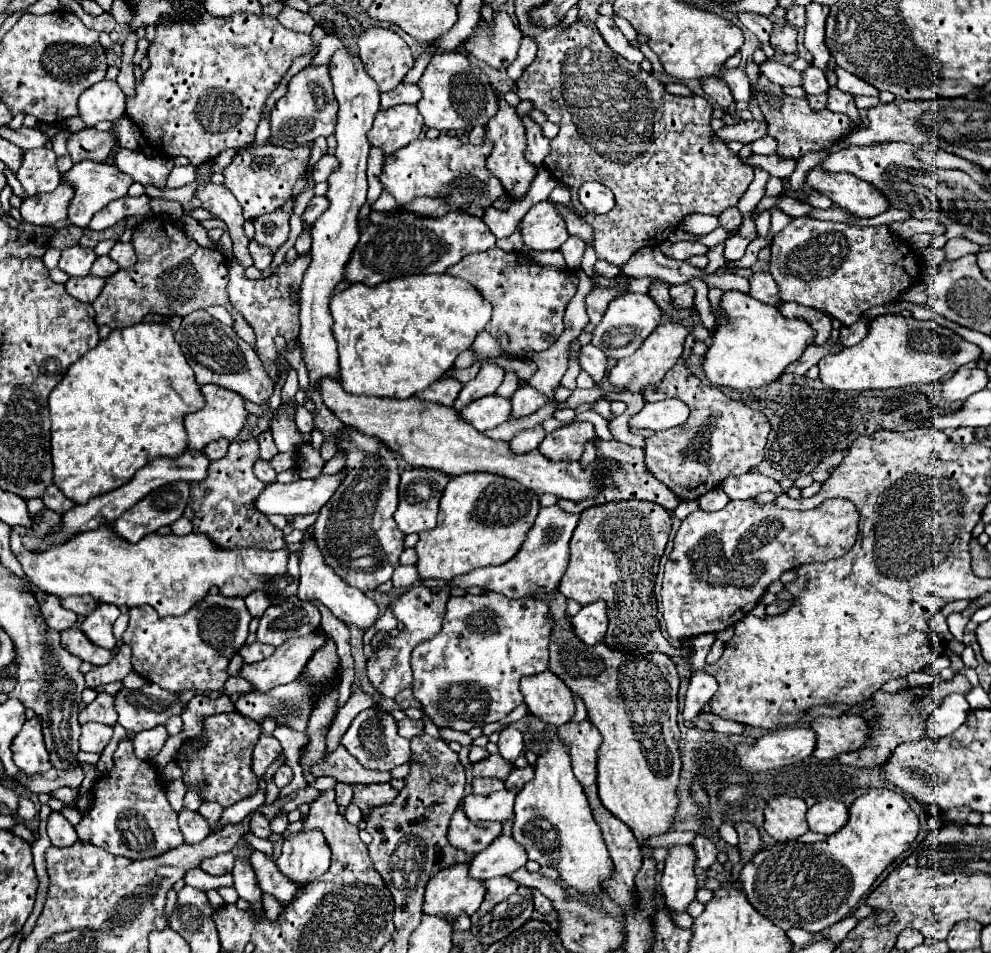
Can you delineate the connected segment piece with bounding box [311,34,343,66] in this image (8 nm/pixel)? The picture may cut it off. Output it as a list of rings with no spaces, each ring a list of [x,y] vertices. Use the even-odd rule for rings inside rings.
[[[327,34],[323,40],[321,40],[321,46],[319,46],[319,52],[315,54],[315,58],[311,60],[311,66],[319,66],[319,64],[329,64],[331,56],[335,54],[335,50],[341,50],[343,48],[343,40],[337,36],[337,34]]]

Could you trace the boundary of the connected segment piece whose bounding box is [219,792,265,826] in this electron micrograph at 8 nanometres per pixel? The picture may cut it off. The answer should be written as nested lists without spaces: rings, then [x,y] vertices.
[[[257,792],[253,798],[249,798],[249,800],[241,800],[239,804],[233,804],[231,808],[227,808],[227,810],[223,812],[223,816],[221,816],[221,820],[219,820],[221,826],[241,822],[249,812],[261,808],[261,806],[263,806],[263,800],[265,800],[265,792]]]

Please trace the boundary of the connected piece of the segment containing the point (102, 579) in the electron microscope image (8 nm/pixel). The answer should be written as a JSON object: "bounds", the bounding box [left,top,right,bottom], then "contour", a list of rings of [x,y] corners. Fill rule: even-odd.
{"bounds":[11,508,289,616],"contour":[[[45,508],[31,516],[31,528],[11,528],[11,550],[27,578],[43,592],[59,598],[89,594],[105,604],[129,608],[149,604],[159,616],[183,616],[193,604],[203,600],[211,586],[217,586],[223,596],[245,598],[253,590],[271,592],[271,588],[265,588],[265,578],[287,572],[289,550],[267,552],[259,548],[237,548],[227,552],[217,548],[205,534],[195,532],[187,536],[161,536],[151,532],[137,544],[131,544],[115,534],[111,522],[103,522],[97,530],[75,534],[43,552],[31,552],[23,546],[23,536],[51,538],[61,528],[61,520],[61,514]]]}

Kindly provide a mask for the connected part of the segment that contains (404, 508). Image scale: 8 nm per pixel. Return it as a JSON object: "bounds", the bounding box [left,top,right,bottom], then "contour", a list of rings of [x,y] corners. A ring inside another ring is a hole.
{"bounds":[395,468,447,534],"contour":[[[413,468],[401,474],[395,522],[403,534],[435,528],[439,498],[447,480],[447,474],[427,468]]]}

